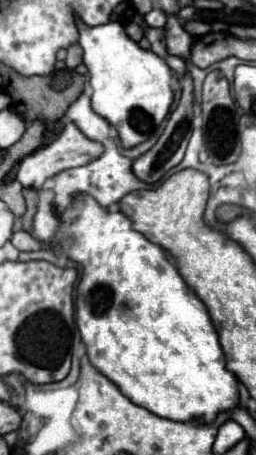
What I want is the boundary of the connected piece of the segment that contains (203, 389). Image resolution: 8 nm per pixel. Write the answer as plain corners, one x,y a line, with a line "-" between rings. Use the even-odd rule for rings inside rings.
79,195
61,215
57,239
65,245
67,237
73,237
73,243
67,249
69,259
83,267
81,281
77,285
75,317
93,367
111,379
111,383
115,383
135,405
145,407
159,417
181,423
195,419
211,423
219,411
235,409
239,405
237,377
225,369
223,351
209,311
203,301
187,289
165,251
131,229
131,221
123,213
111,213
99,207
99,203
95,203
89,195

